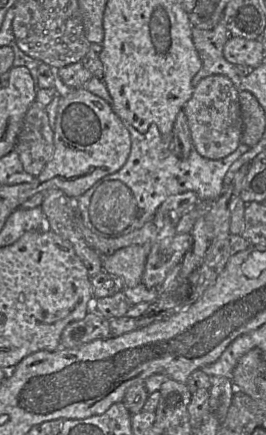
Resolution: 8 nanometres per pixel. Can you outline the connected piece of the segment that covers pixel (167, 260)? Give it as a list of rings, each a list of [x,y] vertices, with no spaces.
[[[78,213],[78,227],[85,237],[86,242],[96,250],[100,255],[111,255],[115,251],[128,247],[130,245],[142,245],[144,243],[151,244],[151,250],[147,256],[145,269],[142,275],[141,284],[147,288],[159,287],[167,277],[170,270],[180,263],[191,246],[192,237],[190,233],[180,234],[175,230],[175,225],[164,218],[164,226],[162,230],[158,230],[153,218],[147,221],[141,228],[135,229],[128,234],[119,237],[102,237],[87,228],[81,220]]]

